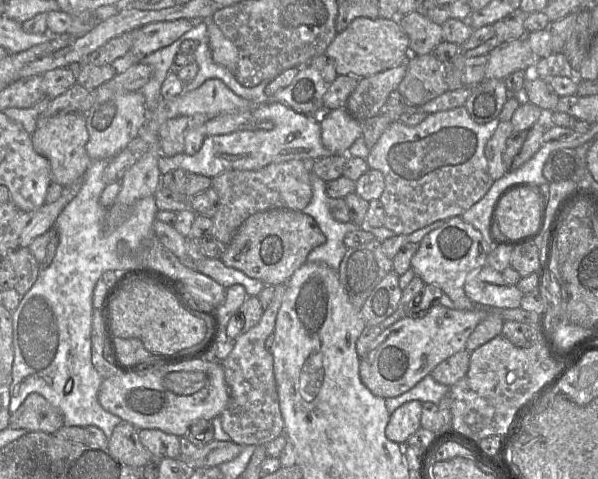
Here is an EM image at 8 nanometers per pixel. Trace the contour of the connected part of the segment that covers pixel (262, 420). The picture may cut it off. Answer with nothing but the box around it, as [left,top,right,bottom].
[220,284,286,445]

